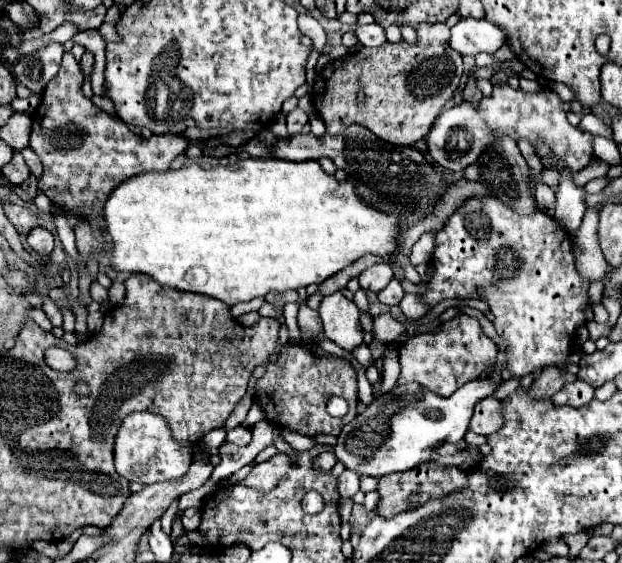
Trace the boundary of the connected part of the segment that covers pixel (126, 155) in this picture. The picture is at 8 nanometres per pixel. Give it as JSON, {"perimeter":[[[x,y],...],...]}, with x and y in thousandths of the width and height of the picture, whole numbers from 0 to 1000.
{"perimeter":[[[105,94],[92,137],[76,147],[76,155],[69,162],[69,183],[53,201],[53,233],[50,233],[47,261],[66,279],[66,290],[69,290],[69,311],[63,318],[63,336],[85,361],[101,364],[108,375],[143,389],[150,378],[153,357],[159,357],[156,378],[162,382],[172,346],[195,321],[201,321],[214,311],[233,307],[233,304],[265,304],[275,293],[275,286],[301,265],[301,250],[291,240],[275,240],[275,236],[246,240],[240,250],[230,243],[217,243],[217,236],[211,236],[195,211],[178,208],[169,197],[162,197],[159,190],[153,190],[150,179],[130,165],[130,151],[133,151],[130,119],[114,94]]]}

